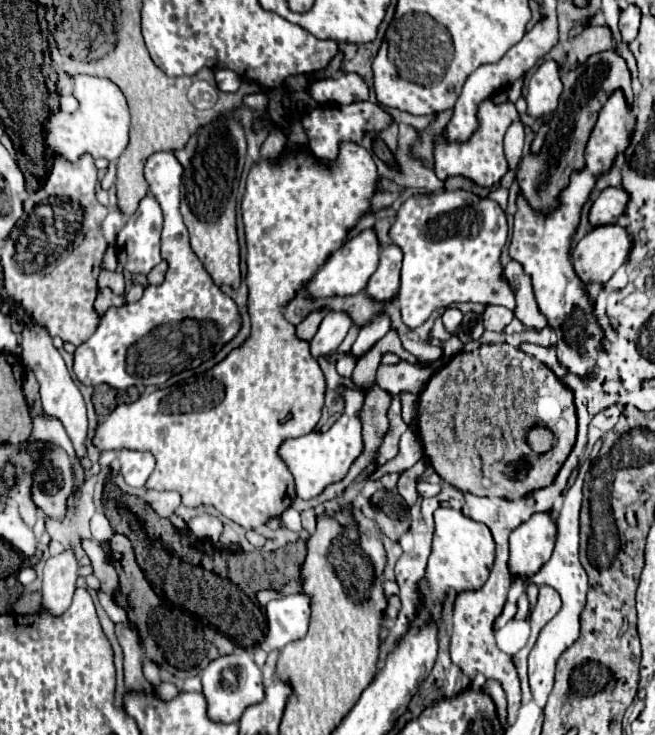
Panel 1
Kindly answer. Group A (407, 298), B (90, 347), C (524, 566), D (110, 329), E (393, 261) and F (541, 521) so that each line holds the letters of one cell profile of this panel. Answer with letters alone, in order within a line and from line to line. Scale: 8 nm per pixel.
A
B D
C F
E

